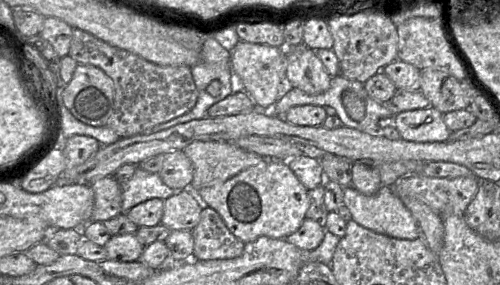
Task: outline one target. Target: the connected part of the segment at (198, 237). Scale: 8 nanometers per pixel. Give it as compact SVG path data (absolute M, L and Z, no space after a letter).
M204 206L198 225L192 230L194 238L193 258L195 260L234 259L242 255L245 243L233 235L219 213L209 206Z

